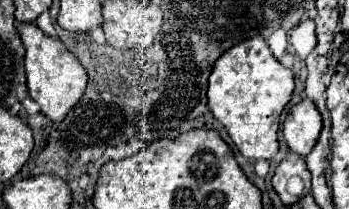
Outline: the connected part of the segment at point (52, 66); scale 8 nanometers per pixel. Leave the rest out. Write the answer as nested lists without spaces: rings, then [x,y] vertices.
[[[17,23],[17,31],[25,45],[25,71],[29,95],[41,105],[41,113],[45,113],[51,121],[61,121],[83,95],[87,85],[87,73],[63,41],[45,35],[35,23]]]

